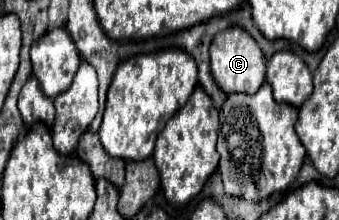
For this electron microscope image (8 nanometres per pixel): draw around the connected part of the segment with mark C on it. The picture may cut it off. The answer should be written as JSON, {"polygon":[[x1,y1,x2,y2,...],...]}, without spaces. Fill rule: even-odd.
{"polygon":[[232,26,232,28,216,34,216,38,212,40,212,46,210,46,210,70,212,70,212,76,214,76,216,84,226,94,236,94,236,92,254,94,264,82,266,58,262,54,260,46,256,44,256,40,244,28]]}

